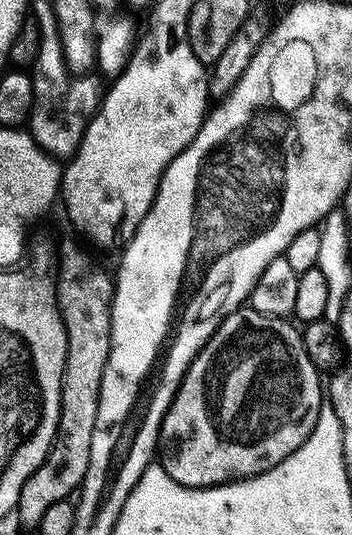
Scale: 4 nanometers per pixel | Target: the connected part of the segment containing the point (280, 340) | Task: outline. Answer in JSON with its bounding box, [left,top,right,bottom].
[159,305,323,487]

